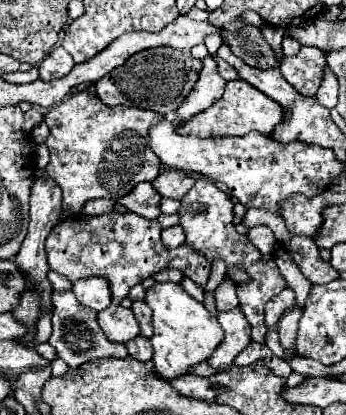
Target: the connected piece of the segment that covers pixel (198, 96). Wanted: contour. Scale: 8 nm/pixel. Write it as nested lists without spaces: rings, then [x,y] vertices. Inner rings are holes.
[[[209,55],[203,59],[203,71],[199,75],[197,85],[193,87],[193,91],[189,93],[189,97],[185,99],[185,103],[175,111],[175,119],[173,125],[179,125],[181,121],[193,117],[197,111],[207,109],[209,105],[213,105],[225,91],[225,79],[219,75],[217,71],[217,63],[215,59]]]

